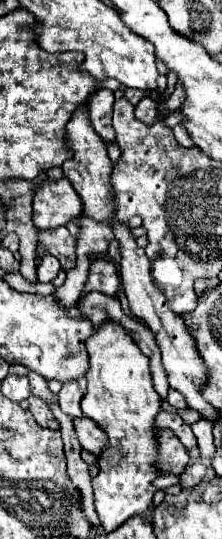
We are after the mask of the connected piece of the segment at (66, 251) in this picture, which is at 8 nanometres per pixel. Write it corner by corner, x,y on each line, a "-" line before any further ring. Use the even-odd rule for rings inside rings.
65,226
55,228
55,230
39,232
39,242
53,256
59,258
63,270
71,270
75,266
75,260
77,260
77,258
73,258
73,246
69,246
69,240
73,240
73,238
71,238
71,234
69,234
69,230

